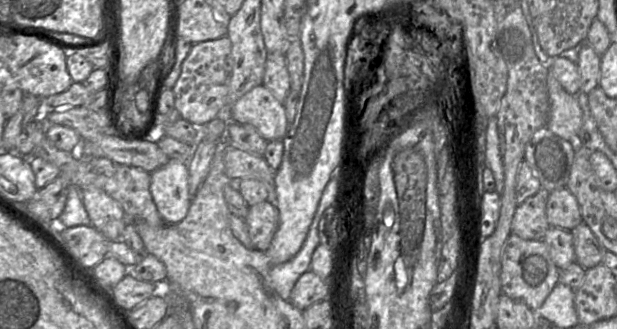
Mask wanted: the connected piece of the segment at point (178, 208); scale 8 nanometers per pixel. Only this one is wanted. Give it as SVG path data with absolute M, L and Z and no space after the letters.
M169 159L164 166L151 173L150 192L165 223L179 224L187 216L193 199L189 189L188 166L178 160Z

